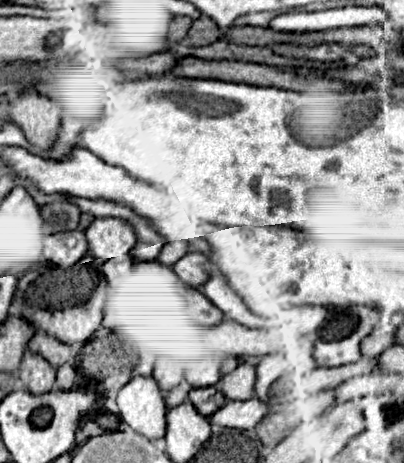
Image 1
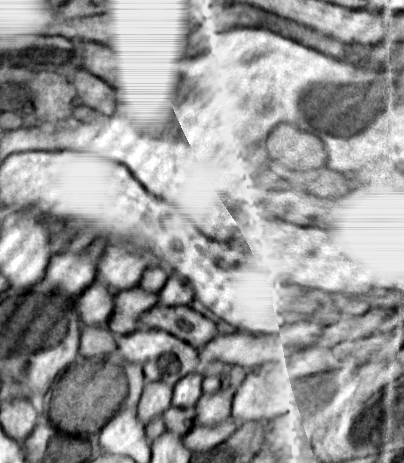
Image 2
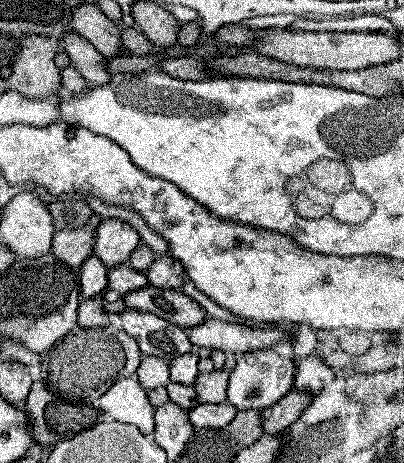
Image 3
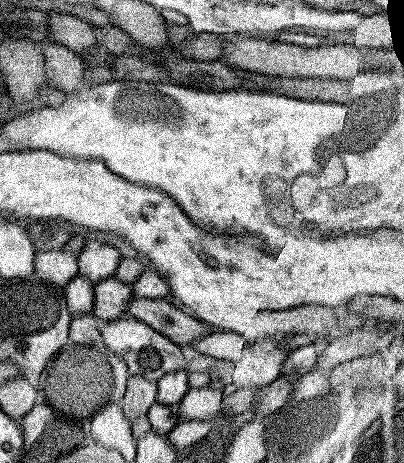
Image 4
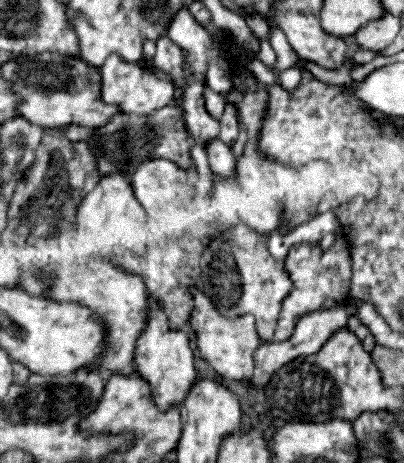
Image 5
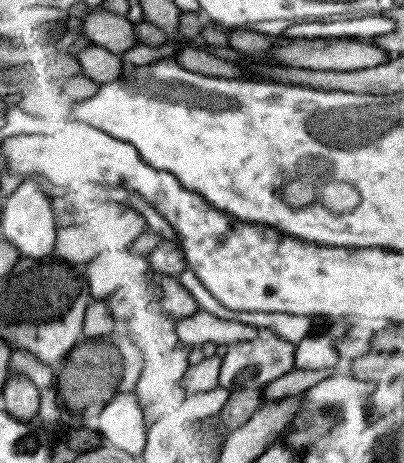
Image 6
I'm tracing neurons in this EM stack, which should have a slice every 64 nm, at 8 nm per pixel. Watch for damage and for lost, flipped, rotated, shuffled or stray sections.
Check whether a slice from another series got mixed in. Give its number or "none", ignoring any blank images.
5

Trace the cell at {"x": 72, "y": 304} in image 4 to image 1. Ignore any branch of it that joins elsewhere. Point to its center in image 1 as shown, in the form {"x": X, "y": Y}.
{"x": 120, "y": 270}

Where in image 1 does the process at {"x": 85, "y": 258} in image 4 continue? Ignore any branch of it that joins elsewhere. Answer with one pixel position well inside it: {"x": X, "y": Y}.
{"x": 110, "y": 240}

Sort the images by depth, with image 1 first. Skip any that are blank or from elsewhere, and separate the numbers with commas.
1, 6, 3, 2, 4

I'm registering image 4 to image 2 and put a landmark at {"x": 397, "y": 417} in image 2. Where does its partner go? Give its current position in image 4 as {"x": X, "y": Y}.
{"x": 397, "y": 448}

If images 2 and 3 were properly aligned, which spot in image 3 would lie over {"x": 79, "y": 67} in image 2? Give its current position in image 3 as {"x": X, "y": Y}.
{"x": 58, "y": 20}

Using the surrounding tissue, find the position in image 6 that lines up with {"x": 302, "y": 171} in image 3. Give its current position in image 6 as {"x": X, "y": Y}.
{"x": 288, "y": 161}

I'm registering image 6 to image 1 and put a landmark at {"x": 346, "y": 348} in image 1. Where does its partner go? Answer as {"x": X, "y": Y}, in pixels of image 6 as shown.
{"x": 329, "y": 350}

